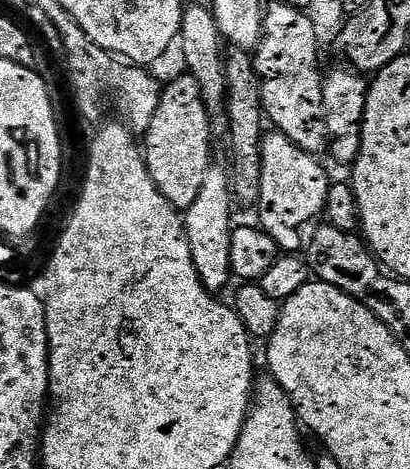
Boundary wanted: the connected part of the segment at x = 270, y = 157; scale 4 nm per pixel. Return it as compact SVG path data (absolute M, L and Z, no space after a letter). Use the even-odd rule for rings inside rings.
M268 130L262 136L259 155L261 181L257 204L258 226L269 237L273 237L273 241L284 252L302 252L305 247L305 235L299 230L303 226L306 228L314 224L326 212L327 193L332 180L327 179L327 171L318 163L320 160L316 156L301 149L292 139L277 130Z

